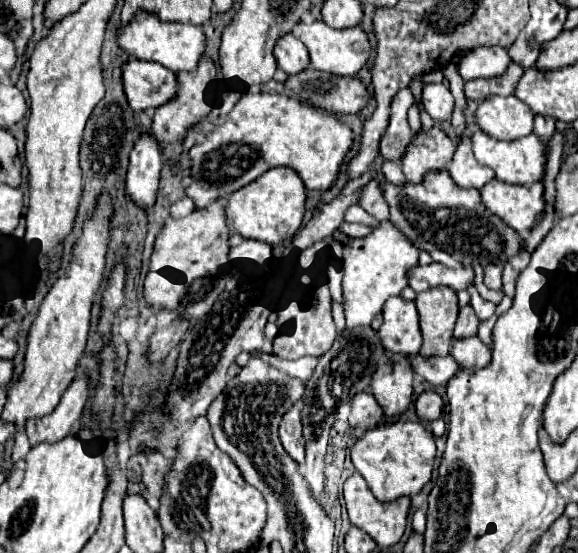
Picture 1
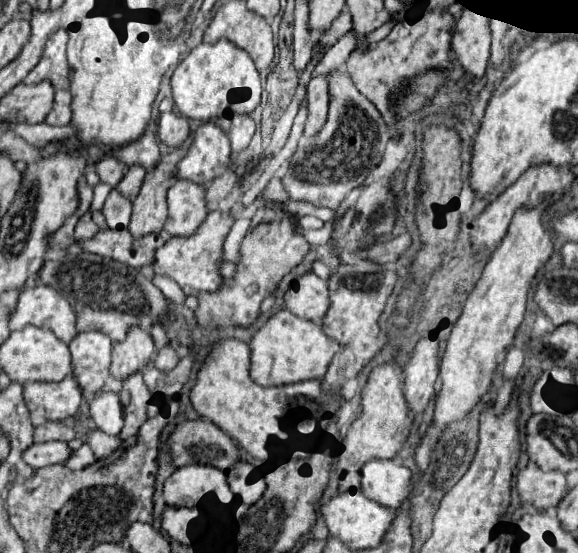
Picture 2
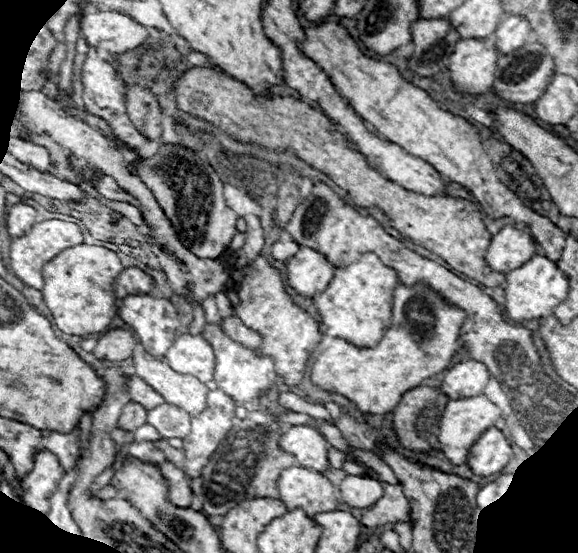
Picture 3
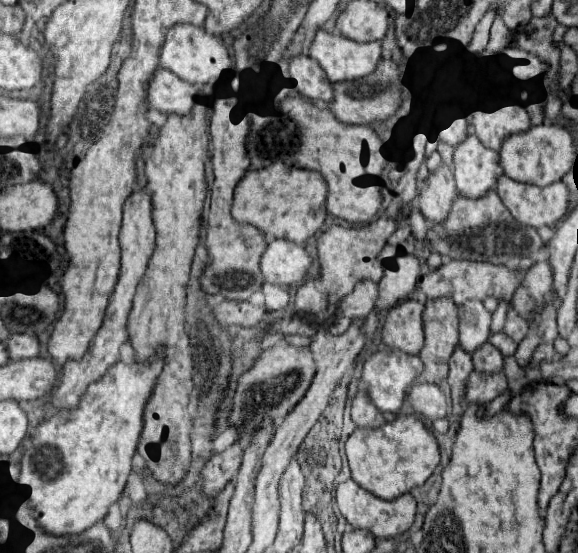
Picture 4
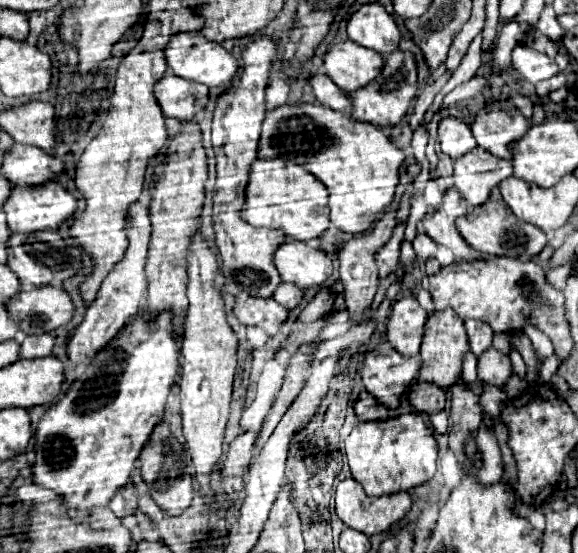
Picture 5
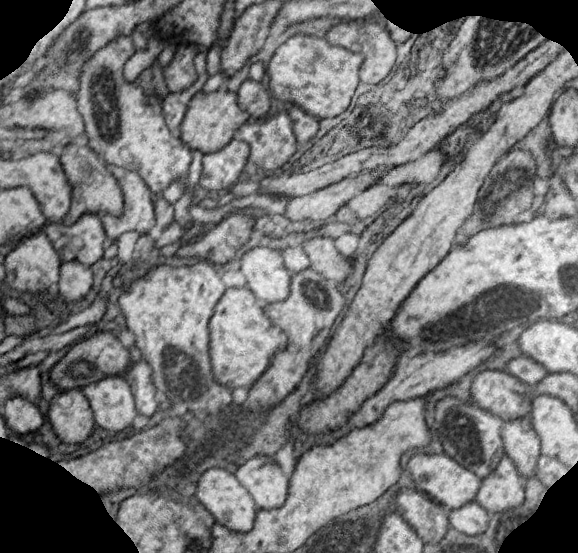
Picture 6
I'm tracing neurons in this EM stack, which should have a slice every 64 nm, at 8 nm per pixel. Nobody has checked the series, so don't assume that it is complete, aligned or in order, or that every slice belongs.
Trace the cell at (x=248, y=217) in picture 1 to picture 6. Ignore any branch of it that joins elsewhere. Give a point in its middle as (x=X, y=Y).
(x=242, y=340)

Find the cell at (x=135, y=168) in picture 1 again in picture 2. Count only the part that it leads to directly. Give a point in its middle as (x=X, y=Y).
(x=418, y=383)

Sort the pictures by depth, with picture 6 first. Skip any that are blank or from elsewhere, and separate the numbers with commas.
6, 5, 4, 3, 2, 1

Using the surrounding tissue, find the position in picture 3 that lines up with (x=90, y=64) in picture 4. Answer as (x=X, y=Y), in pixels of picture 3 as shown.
(x=568, y=194)

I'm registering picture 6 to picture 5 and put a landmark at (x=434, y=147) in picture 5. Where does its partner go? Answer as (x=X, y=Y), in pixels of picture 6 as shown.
(x=95, y=292)

